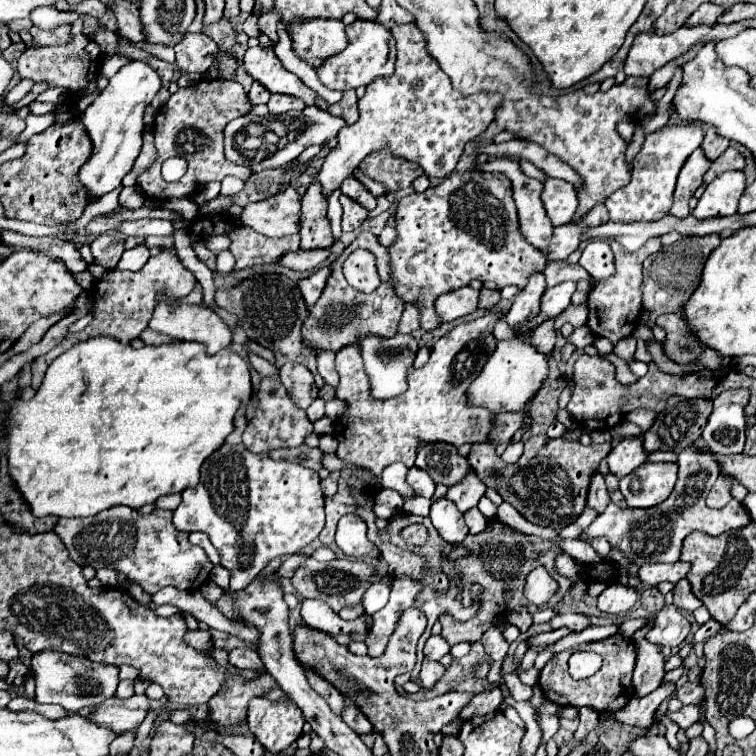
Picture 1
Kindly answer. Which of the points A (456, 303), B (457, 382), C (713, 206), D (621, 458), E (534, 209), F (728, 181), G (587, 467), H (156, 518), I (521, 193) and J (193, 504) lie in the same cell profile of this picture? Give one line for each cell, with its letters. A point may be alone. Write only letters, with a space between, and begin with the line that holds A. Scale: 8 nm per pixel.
A
B
C F
D
E I
G
H
J

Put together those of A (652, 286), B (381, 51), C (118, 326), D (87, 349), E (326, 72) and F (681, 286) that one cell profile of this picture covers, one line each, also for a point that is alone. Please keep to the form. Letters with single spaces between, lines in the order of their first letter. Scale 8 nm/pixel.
A F
B E
C
D

